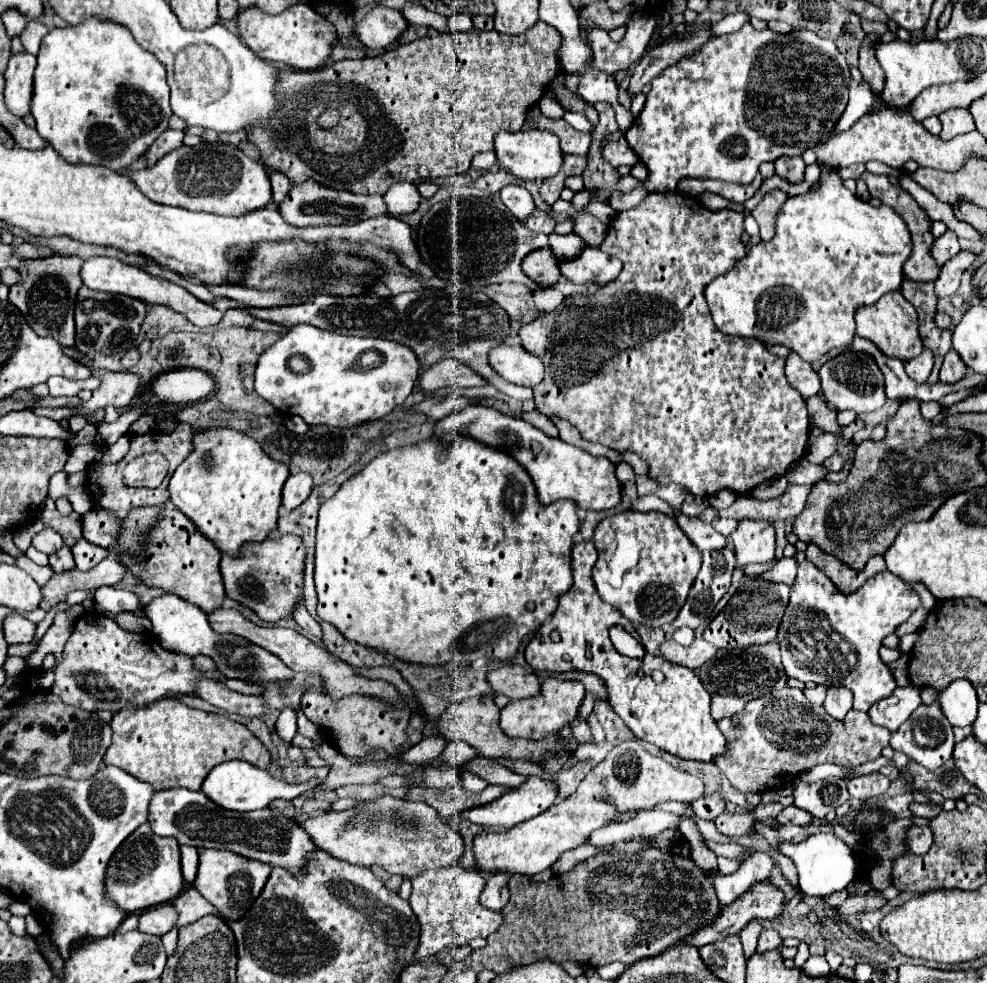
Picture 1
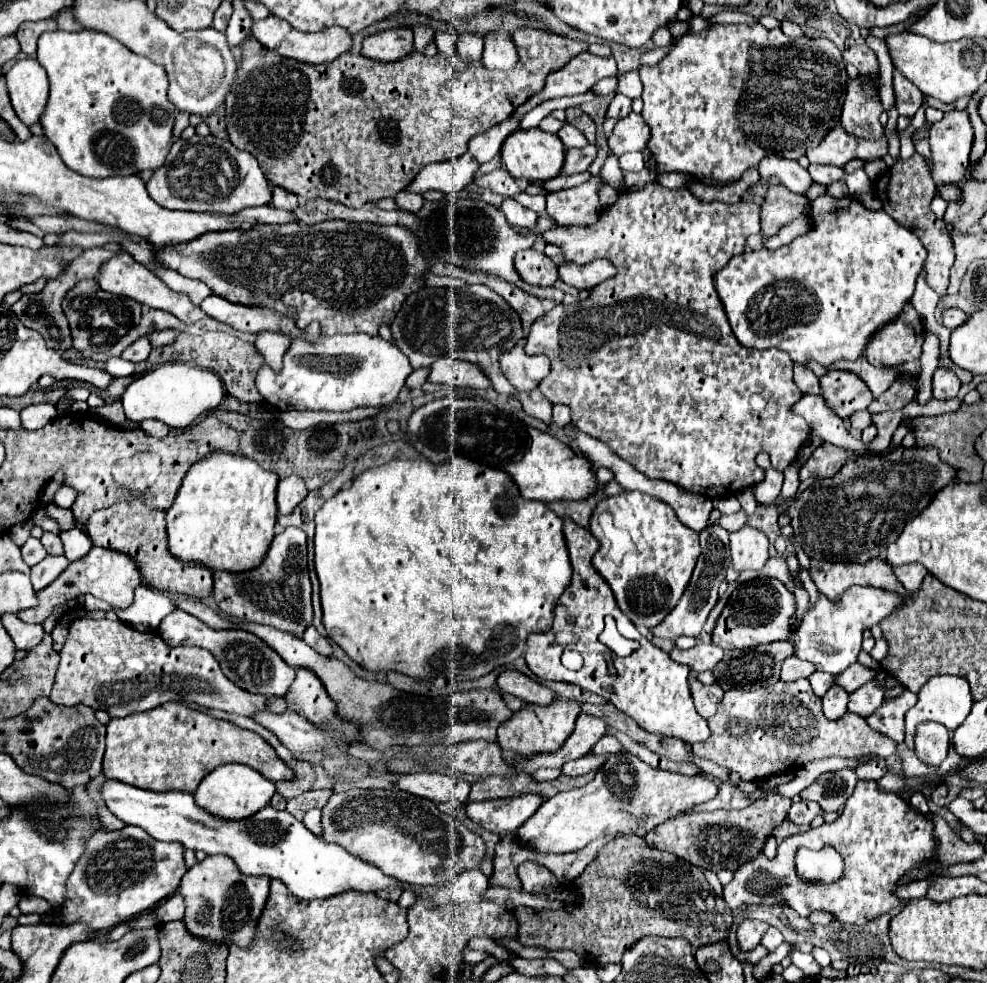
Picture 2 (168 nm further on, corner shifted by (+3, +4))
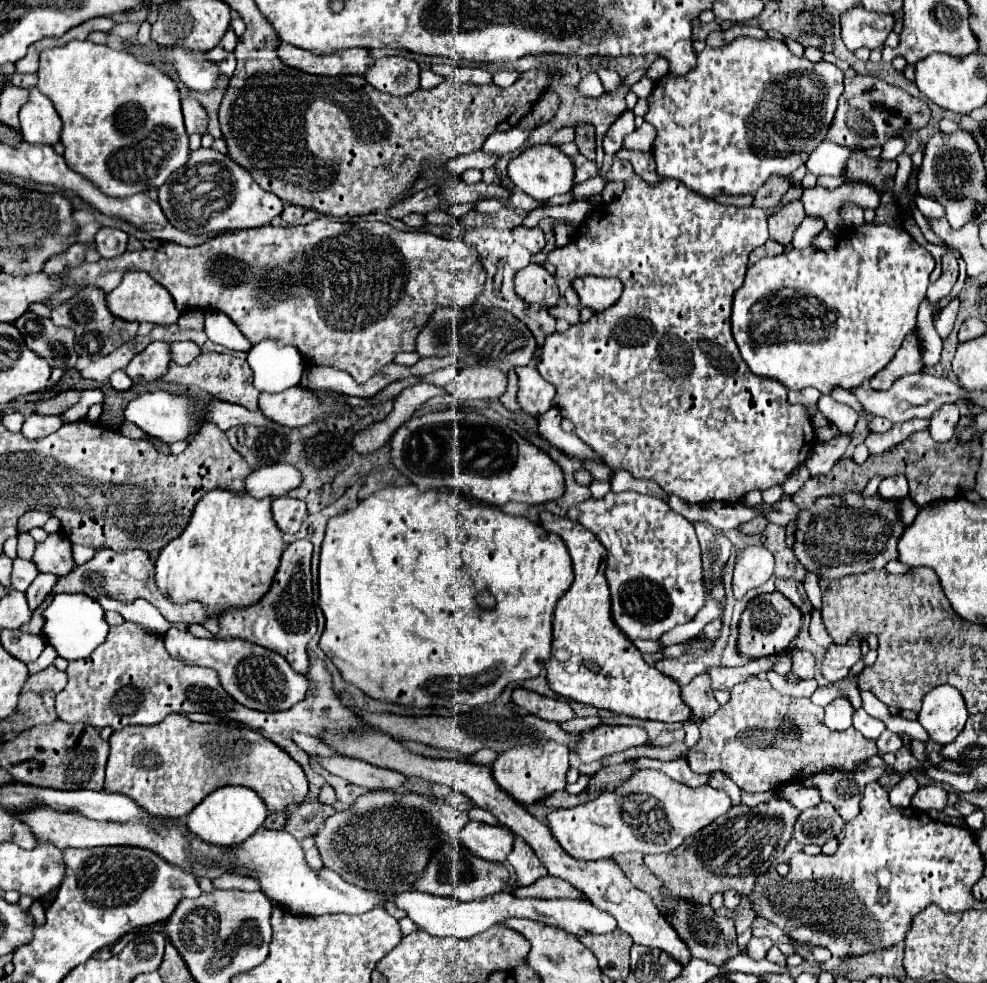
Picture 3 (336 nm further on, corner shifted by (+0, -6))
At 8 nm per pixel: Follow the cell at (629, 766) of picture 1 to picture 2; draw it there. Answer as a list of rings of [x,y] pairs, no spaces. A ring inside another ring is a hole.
[[[619,752],[597,770],[597,776],[587,782],[587,786],[547,798],[517,830],[517,836],[541,854],[575,852],[585,848],[591,840],[609,834],[645,836],[665,820],[687,814],[697,804],[713,800],[717,792],[719,788],[711,778],[657,770],[633,754]]]

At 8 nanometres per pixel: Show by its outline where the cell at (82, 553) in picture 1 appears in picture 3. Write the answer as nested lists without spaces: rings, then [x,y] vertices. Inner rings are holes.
[[[72,544],[72,552],[74,552],[74,562],[76,562],[76,566],[78,564],[84,564],[84,562],[88,562],[88,560],[92,560],[92,556],[94,556],[94,548],[90,548],[90,546],[80,546],[80,544]]]

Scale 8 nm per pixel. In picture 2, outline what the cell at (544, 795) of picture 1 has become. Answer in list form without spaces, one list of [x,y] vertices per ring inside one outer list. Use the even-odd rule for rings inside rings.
[[[517,796],[493,802],[469,802],[467,816],[477,822],[481,828],[493,834],[509,834],[515,832],[521,824],[525,824],[535,810],[541,806],[541,796]]]

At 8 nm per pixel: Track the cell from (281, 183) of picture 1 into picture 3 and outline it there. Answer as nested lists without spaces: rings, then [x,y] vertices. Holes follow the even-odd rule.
[[[284,206],[284,212],[280,214],[280,218],[282,218],[284,222],[292,224],[292,222],[296,222],[302,214],[304,214],[304,208],[300,208],[300,206]]]

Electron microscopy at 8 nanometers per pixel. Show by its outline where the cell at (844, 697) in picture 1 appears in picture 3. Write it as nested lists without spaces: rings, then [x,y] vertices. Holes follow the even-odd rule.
[[[838,698],[826,706],[824,724],[830,730],[846,730],[852,726],[852,712],[854,712],[852,704],[846,698]]]

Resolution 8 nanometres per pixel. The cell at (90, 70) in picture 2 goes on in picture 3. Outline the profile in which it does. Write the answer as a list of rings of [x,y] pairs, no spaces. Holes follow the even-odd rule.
[[[70,40],[64,46],[40,54],[38,88],[46,94],[62,118],[64,160],[70,170],[82,174],[108,196],[132,196],[148,188],[160,188],[166,178],[188,160],[188,134],[184,130],[176,82],[160,68],[140,62],[124,50],[100,46],[90,40]]]

